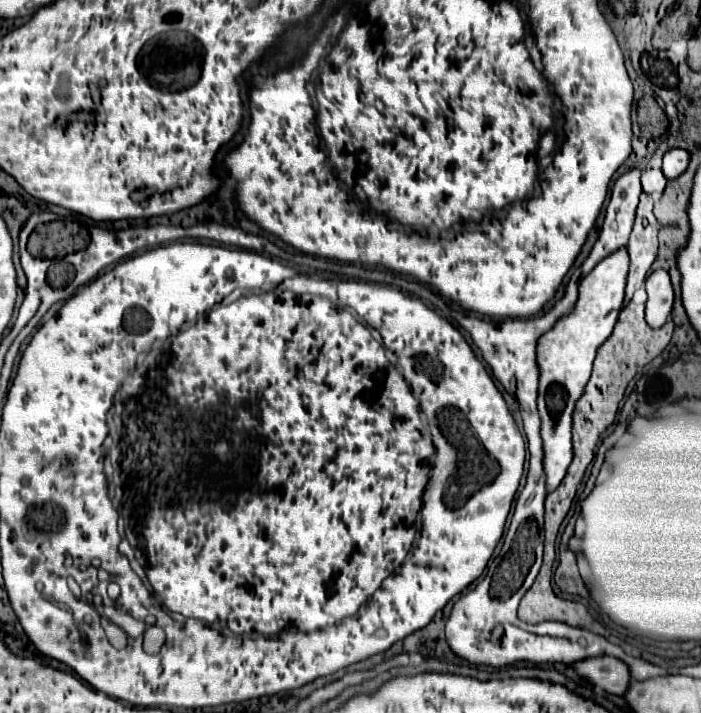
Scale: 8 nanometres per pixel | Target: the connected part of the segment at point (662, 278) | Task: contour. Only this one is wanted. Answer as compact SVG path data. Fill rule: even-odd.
M665 269L653 271L645 281L645 289L647 289L647 295L649 295L647 307L645 307L645 319L647 319L649 327L659 329L669 319L673 299L675 299L669 273Z

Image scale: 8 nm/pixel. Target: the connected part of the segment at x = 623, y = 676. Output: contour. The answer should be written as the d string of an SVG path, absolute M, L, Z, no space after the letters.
M609 655L591 657L579 661L577 665L573 665L573 669L581 673L585 679L589 679L593 685L615 695L623 695L631 685L629 667L617 657L609 657Z

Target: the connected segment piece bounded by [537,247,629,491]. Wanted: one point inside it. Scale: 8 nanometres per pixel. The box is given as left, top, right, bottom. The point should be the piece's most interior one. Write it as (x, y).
(566, 353)

